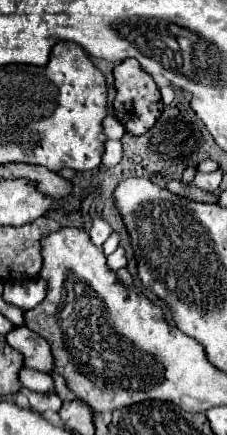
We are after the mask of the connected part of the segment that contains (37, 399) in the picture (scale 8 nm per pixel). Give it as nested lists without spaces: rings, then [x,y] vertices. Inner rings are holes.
[[[22,389],[22,393],[28,397],[30,407],[34,411],[38,411],[38,413],[44,413],[48,409],[58,411],[62,407],[62,401],[60,401],[60,397],[56,393],[34,393],[30,389]]]

